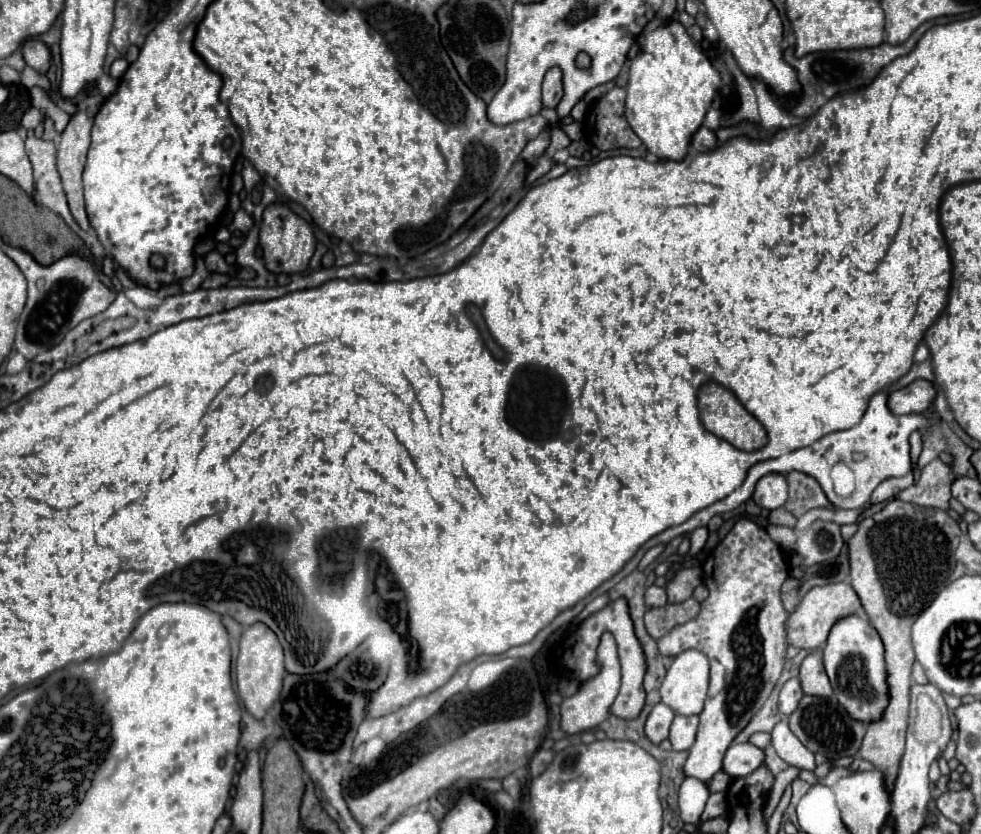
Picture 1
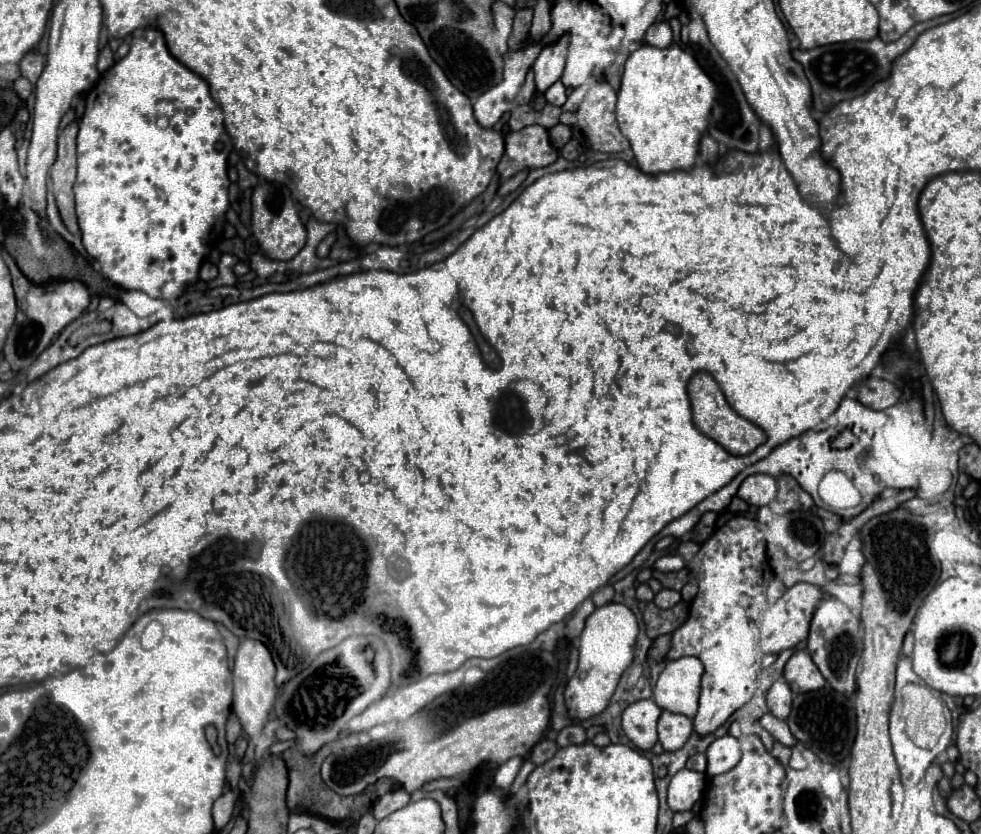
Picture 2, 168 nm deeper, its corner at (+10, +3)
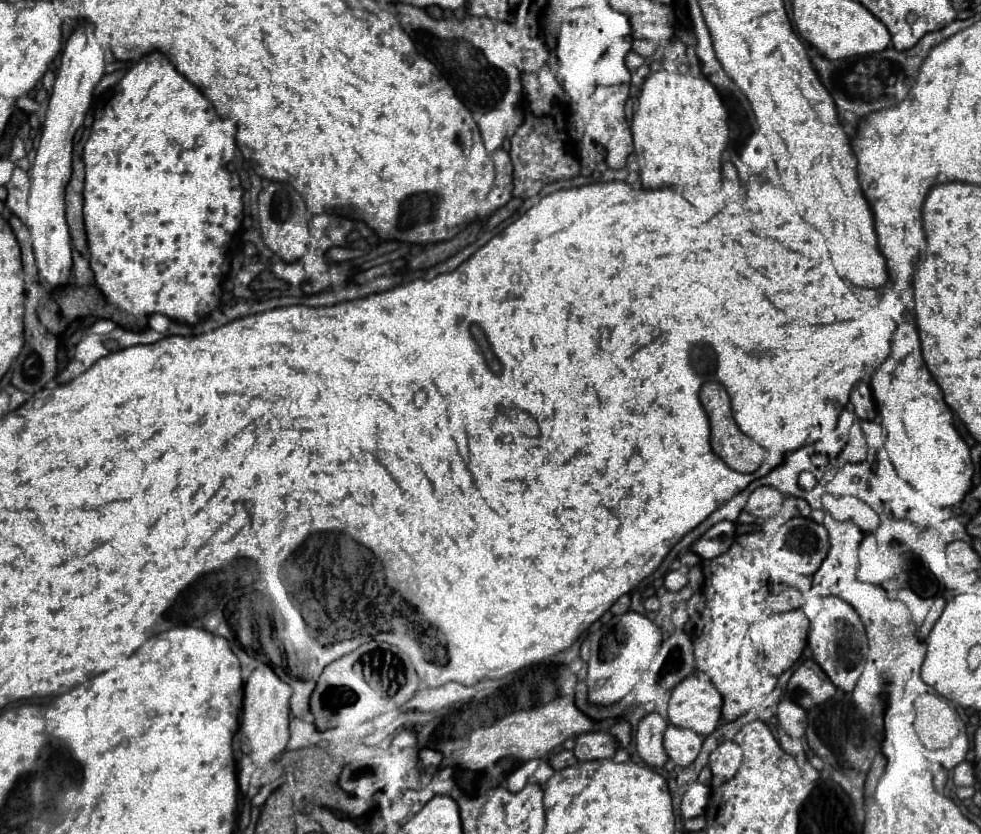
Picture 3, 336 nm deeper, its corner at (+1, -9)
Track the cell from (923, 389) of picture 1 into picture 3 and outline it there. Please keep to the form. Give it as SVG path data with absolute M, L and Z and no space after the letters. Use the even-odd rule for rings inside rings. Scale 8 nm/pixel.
M857 383L853 393L851 393L851 403L855 413L861 419L875 419L877 417L877 407L871 395L871 387L867 383Z

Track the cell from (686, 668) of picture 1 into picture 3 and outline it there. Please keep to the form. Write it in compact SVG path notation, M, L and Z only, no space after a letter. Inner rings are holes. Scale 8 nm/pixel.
M689 675L671 689L667 719L677 727L709 735L721 721L721 705L721 695L711 681Z

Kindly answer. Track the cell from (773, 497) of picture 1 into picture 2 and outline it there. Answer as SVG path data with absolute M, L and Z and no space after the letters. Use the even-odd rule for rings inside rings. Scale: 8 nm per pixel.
M750 475L738 489L738 497L750 505L762 507L776 499L776 479L772 475Z

